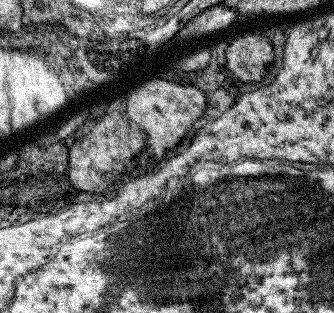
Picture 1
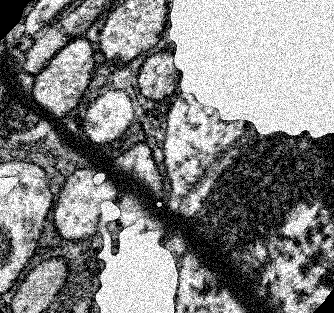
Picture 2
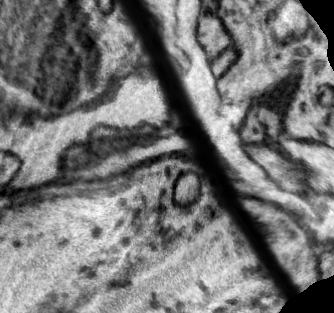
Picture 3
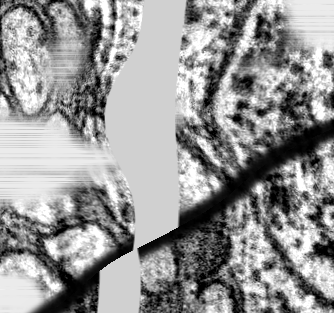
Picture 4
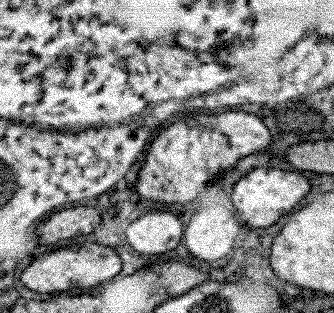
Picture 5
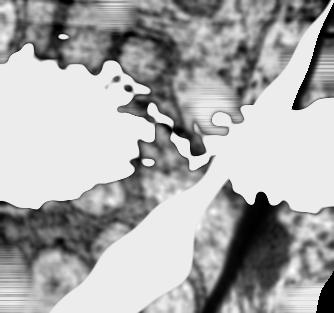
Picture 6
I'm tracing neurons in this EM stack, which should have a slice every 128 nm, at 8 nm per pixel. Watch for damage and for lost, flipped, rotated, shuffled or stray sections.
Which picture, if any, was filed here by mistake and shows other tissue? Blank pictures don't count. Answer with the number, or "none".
3

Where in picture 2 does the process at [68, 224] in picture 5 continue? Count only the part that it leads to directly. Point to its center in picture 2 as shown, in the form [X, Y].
[158, 76]

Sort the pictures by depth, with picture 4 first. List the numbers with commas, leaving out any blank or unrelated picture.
4, 5, 6, 1, 2

